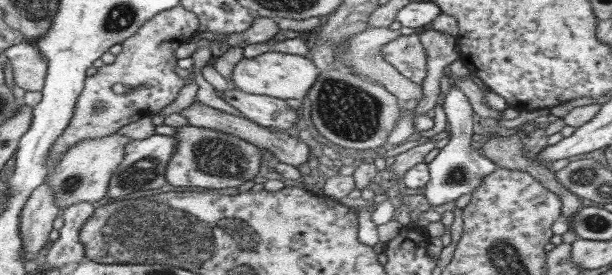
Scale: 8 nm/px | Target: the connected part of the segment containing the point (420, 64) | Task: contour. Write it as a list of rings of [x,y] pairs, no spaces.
[[[419,34],[401,35],[383,45],[383,58],[393,68],[413,83],[422,84],[427,76],[427,52]]]

